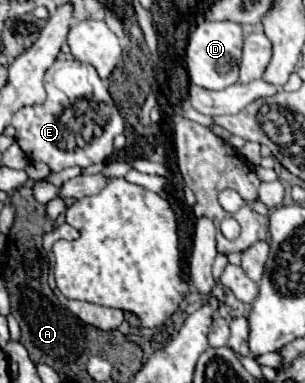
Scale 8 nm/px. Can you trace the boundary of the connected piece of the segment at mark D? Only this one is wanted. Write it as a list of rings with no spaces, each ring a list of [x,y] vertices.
[[[203,21],[191,33],[191,43],[187,45],[187,71],[191,71],[191,83],[203,89],[225,89],[239,81],[239,59],[243,45],[243,29],[233,21]]]

